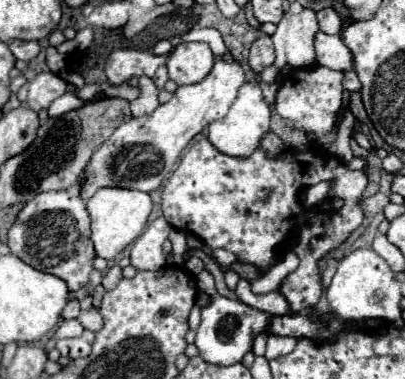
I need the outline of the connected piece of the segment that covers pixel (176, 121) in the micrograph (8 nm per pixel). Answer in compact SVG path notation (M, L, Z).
M217 55L211 73L203 81L195 85L181 85L173 97L159 105L151 115L131 119L115 129L115 133L93 153L85 169L87 181L81 197L89 199L101 187L125 187L145 193L157 189L173 171L181 151L189 145L189 141L199 135L205 125L227 115L243 83L245 69L241 63L237 59L225 61L223 55Z

